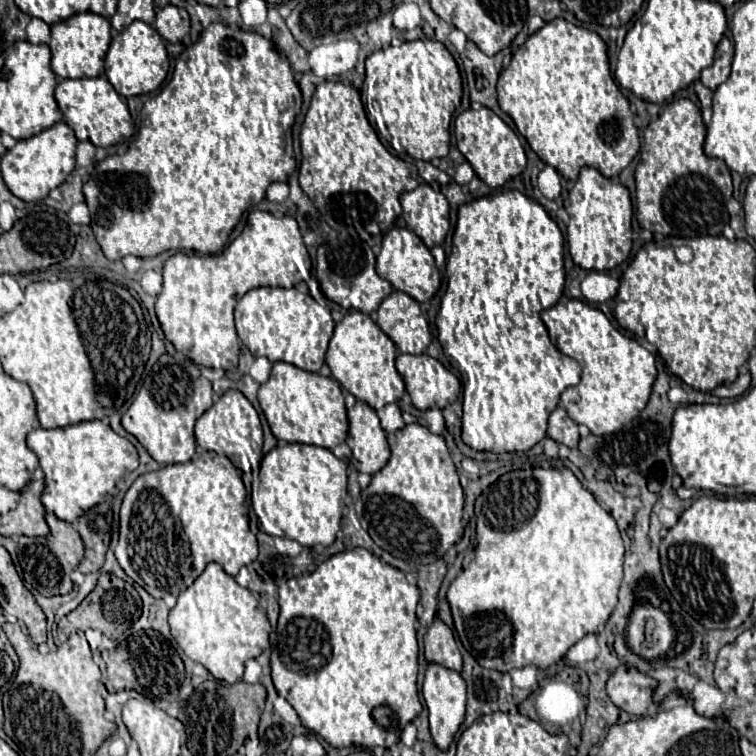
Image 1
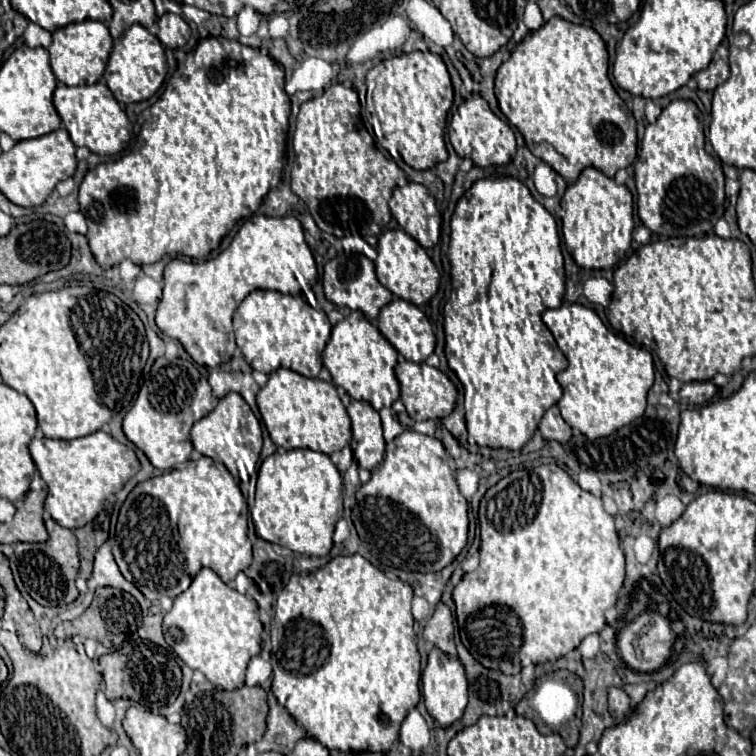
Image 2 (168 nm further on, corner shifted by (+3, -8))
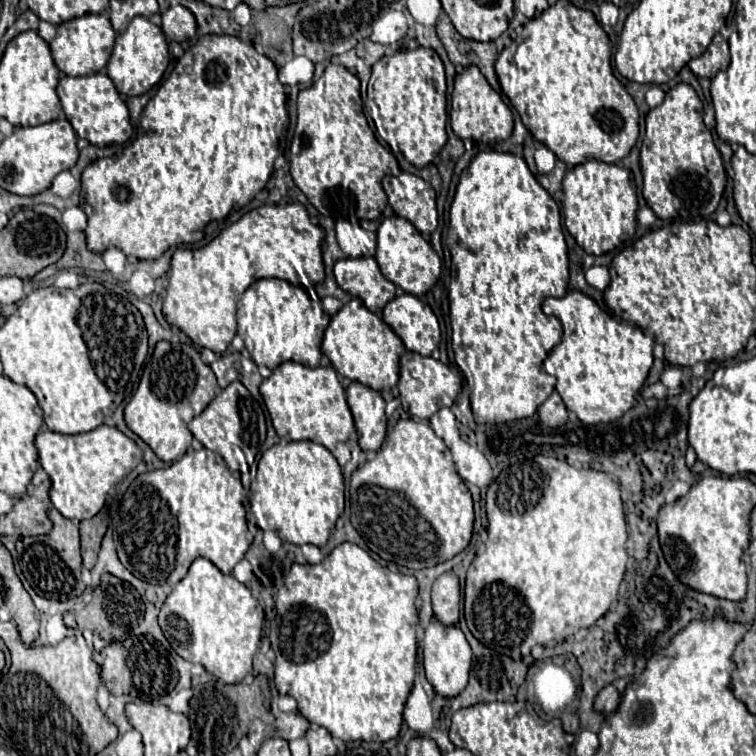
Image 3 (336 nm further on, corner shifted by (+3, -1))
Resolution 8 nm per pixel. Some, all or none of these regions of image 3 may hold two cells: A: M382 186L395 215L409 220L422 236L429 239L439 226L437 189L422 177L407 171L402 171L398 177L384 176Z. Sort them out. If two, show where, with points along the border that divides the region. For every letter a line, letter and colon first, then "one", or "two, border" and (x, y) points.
A: one

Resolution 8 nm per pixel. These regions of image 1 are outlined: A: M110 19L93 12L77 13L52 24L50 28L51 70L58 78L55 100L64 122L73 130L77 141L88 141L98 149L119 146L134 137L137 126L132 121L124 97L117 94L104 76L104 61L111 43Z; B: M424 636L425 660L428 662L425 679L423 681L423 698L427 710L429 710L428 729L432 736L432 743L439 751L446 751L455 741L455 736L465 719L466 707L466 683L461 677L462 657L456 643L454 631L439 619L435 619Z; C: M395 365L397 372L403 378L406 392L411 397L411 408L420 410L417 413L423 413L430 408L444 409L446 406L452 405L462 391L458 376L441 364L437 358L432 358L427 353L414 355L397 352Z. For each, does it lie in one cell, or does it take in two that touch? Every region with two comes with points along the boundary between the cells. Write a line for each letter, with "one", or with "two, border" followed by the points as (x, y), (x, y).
A: two, border (102, 74), (94, 77), (61, 78), (59, 80)
B: two, border (428, 664), (437, 663), (448, 669), (459, 671)
C: one

